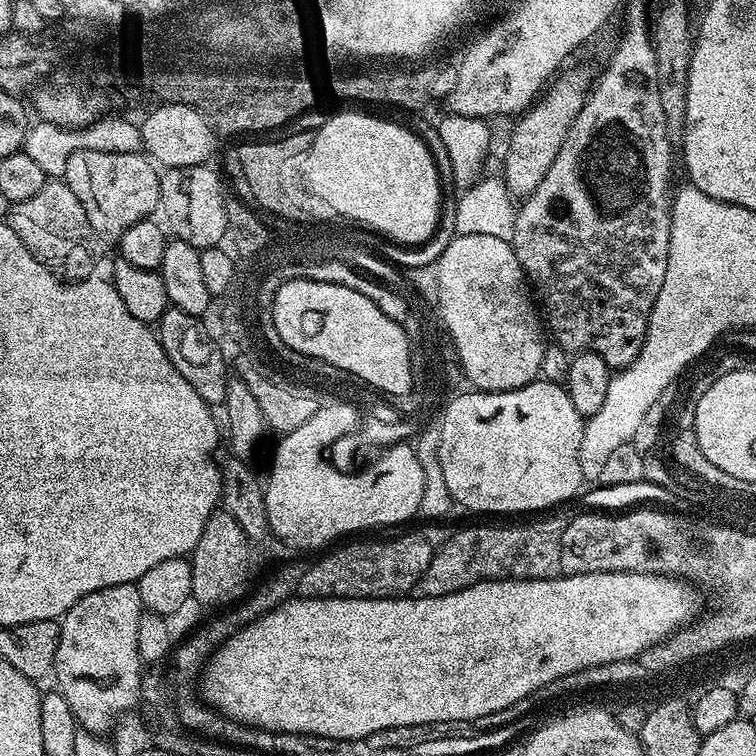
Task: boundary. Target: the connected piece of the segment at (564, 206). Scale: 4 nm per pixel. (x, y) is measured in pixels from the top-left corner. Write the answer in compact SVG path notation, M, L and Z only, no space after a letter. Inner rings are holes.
M640 4L630 5L628 13L626 12L627 8L623 13L623 16L625 15L624 33L620 36L620 42L613 50L612 57L609 58L608 65L604 68L604 73L598 76L594 87L589 91L588 99L585 100L578 118L574 118L570 130L566 134L566 142L562 142L562 150L558 150L558 158L554 158L550 170L546 170L546 178L542 178L542 182L538 182L535 190L519 205L514 234L510 238L514 254L522 266L529 285L534 289L535 295L542 305L542 316L546 321L546 328L551 339L570 354L586 351L597 352L608 363L608 367L613 370L619 370L630 362L634 362L644 345L648 319L652 313L654 302L662 290L662 282L666 278L674 199L674 187L672 188L672 148L674 148L674 144L668 138L666 114L662 114L662 98L660 97L660 87L656 81L656 47L652 44L650 16L648 18Z

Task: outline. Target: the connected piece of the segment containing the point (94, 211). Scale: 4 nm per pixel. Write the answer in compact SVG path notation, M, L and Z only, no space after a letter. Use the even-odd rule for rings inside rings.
M78 150L78 154L70 154L70 162L66 162L66 170L62 177L65 184L74 190L78 202L82 202L82 210L86 210L86 218L90 218L90 226L96 231L101 241L119 241L122 233L134 222L142 222L153 215L152 211L160 208L160 178L157 165L147 155L140 152L130 154L110 154L102 150Z

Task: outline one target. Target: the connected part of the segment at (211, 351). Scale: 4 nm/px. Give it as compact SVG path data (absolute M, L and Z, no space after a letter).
M169 306L158 322L158 335L162 350L166 350L174 370L178 370L178 374L182 374L182 378L186 378L186 382L198 390L209 406L223 405L230 379L230 364L215 345L214 339L206 334L201 317L191 316L186 314L186 310Z

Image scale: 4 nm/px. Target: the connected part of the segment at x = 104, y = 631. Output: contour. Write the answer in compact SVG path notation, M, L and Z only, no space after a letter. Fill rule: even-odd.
M119 584L94 590L78 601L59 621L60 637L51 671L56 676L55 687L70 702L77 725L93 734L108 734L116 728L125 714L131 713L141 701L142 683L138 654L138 618L142 611L140 590L136 584Z

